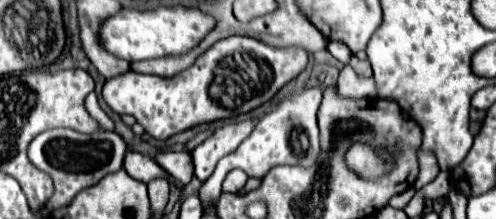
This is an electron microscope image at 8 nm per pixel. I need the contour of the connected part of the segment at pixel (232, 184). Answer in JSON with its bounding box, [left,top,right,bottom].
[223,170,247,192]

